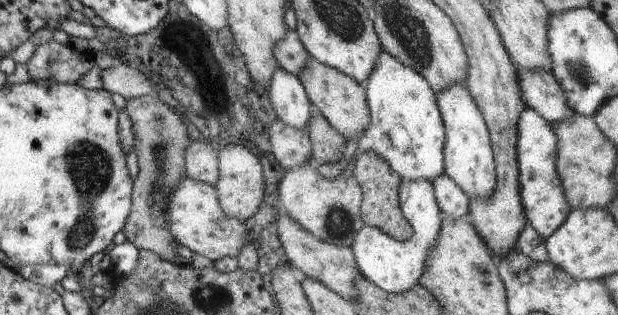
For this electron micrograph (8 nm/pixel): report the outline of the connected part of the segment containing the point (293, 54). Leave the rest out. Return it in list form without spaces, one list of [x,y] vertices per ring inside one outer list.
[[[288,30],[288,34],[274,46],[274,58],[286,72],[300,76],[306,66],[309,53],[304,48],[295,30]]]

